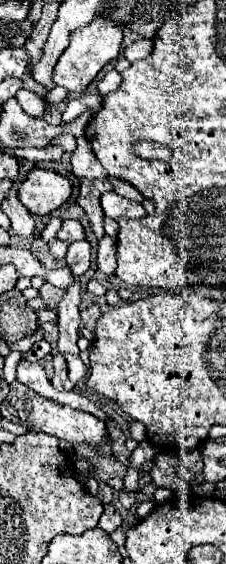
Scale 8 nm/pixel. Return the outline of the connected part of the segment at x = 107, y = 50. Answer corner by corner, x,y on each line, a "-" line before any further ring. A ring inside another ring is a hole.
94,16
94,20
86,28
78,28
70,34
70,46
60,56
54,66
52,80
58,86
64,86
72,94
82,94
86,86
96,78
96,74
118,56
122,44
122,30
108,16

